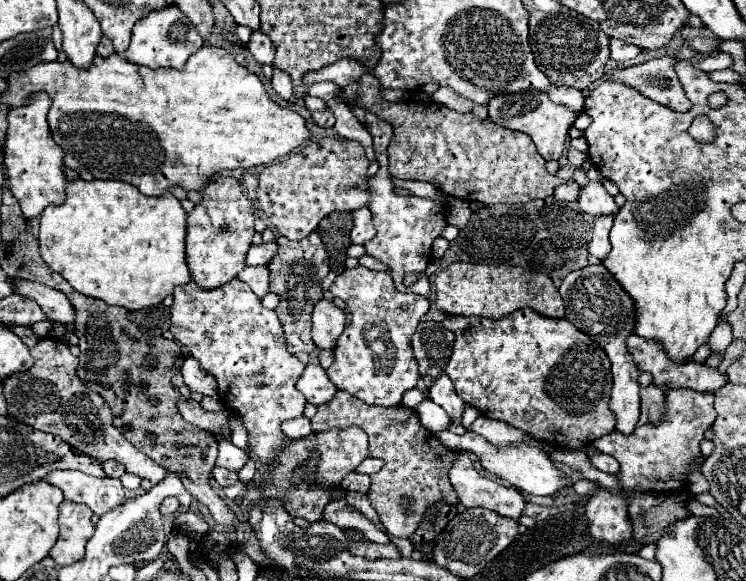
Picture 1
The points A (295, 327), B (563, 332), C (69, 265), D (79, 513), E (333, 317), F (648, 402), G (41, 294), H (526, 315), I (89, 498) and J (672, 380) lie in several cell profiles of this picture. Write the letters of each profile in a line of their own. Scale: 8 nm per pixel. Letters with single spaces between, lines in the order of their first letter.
A
B H
C
D
E
F
G
I
J

